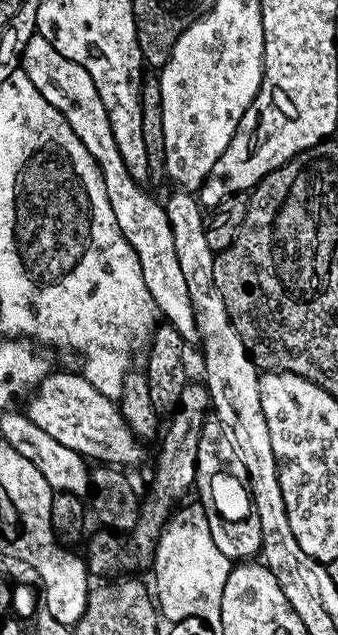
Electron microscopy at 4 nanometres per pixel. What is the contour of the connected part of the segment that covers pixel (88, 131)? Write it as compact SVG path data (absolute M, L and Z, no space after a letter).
M38 32L27 41L21 69L29 76L29 80L33 80L37 92L63 114L64 120L98 163L109 192L109 200L113 204L113 212L128 244L137 252L145 284L156 309L162 315L165 314L164 319L186 343L198 343L199 325L193 312L192 300L189 299L185 276L181 273L181 264L177 264L177 248L173 248L173 228L169 228L166 205L160 199L158 202L153 195L146 194L144 187L135 182L133 176L129 176L123 163L123 153L115 145L107 109L89 72L85 72L81 64L61 56L61 52L57 52L57 48L53 48L53 44L49 44L49 40L45 40L45 36Z

